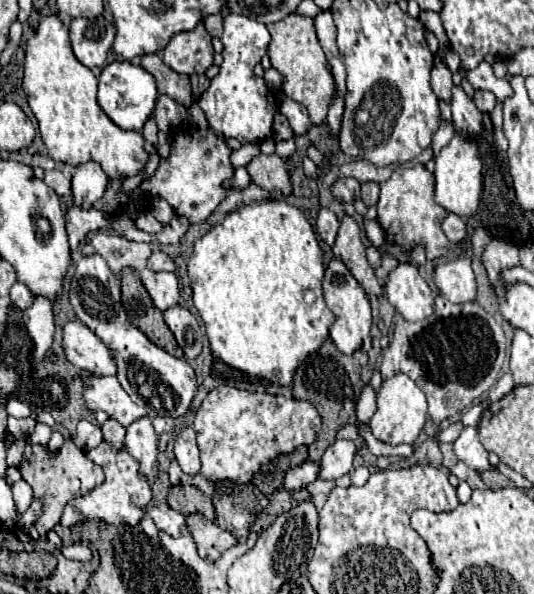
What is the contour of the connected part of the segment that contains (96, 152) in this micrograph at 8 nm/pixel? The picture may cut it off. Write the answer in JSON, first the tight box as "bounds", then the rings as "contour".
{"bounds":[23,16,149,180],"contour":[[[47,16],[41,20],[37,34],[27,42],[27,52],[25,52],[25,76],[23,76],[23,90],[27,94],[29,106],[39,122],[41,138],[49,150],[49,156],[55,162],[79,166],[89,160],[97,162],[105,176],[109,180],[117,178],[129,178],[141,172],[149,160],[149,154],[145,150],[145,140],[141,132],[135,130],[121,130],[97,104],[97,78],[95,74],[83,66],[71,50],[69,44],[69,28],[57,18],[57,16]]]}

